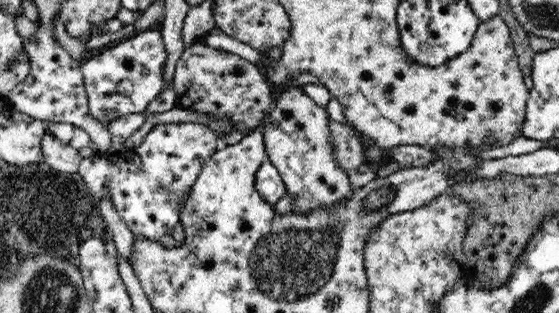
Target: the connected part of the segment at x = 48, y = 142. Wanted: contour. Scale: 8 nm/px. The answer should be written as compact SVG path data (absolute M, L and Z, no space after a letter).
M47 131L42 138L42 155L44 163L62 173L76 173L82 156L78 150L58 141L52 132Z

